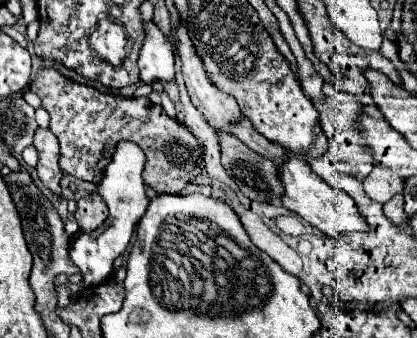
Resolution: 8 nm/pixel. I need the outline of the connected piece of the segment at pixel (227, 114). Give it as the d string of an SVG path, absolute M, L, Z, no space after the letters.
M178 20L176 36L178 36L178 56L182 60L182 74L184 74L188 94L190 94L192 102L198 106L198 110L204 114L206 122L214 130L224 130L228 122L240 120L242 114L240 114L240 108L238 108L236 100L226 92L218 92L218 88L214 88L214 84L210 84L210 78L206 76L206 68L202 68L202 58L198 58L198 52L194 52L194 44L192 44L192 40L188 36L188 26L186 26L184 20Z

